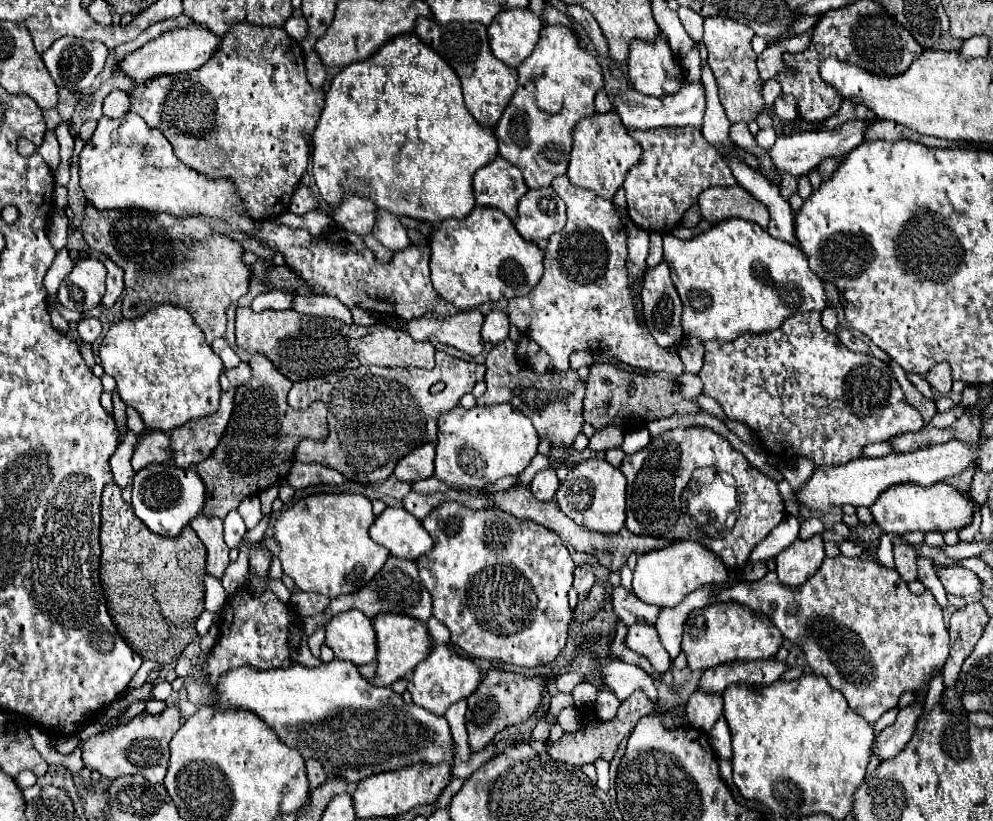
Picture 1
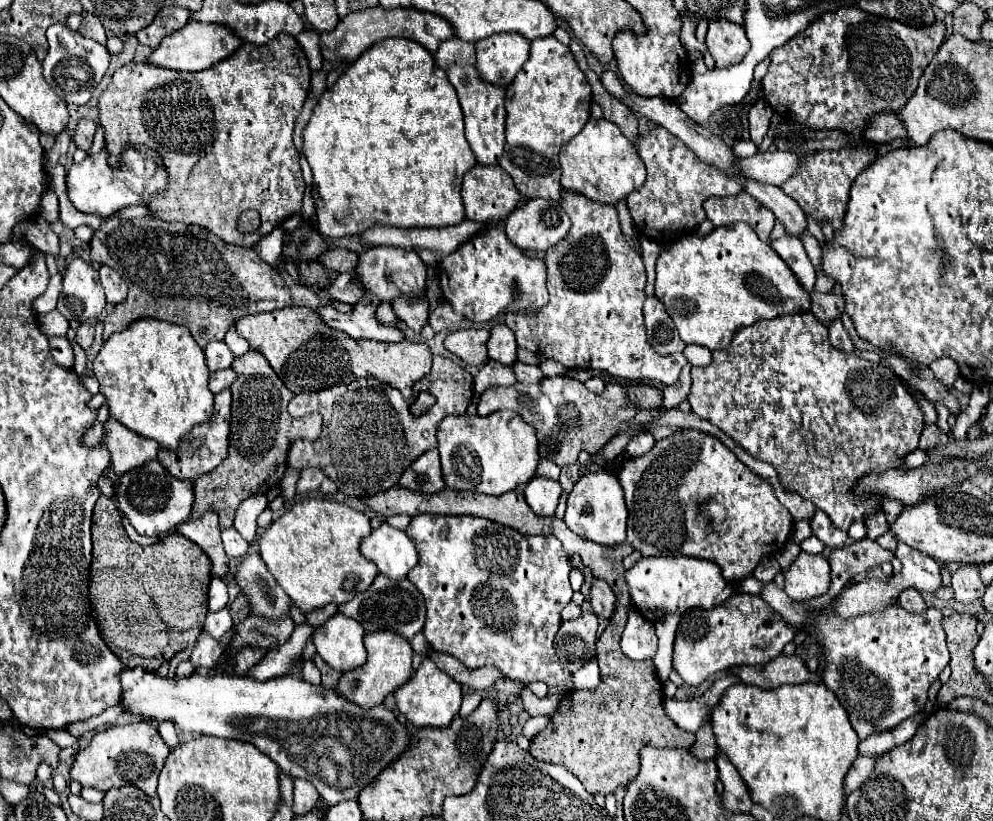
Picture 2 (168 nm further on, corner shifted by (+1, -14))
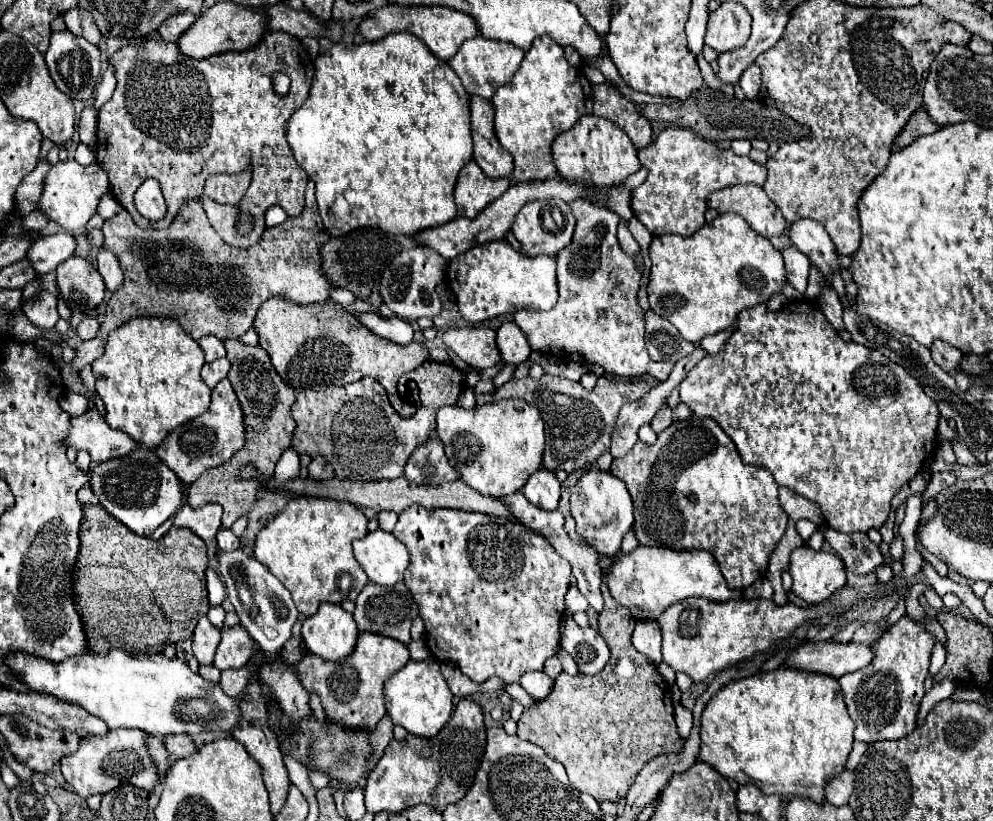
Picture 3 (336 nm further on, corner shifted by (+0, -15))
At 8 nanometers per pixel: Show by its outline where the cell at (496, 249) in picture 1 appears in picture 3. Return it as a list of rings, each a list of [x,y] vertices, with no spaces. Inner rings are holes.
[[[506,240],[486,242],[474,246],[448,262],[448,282],[456,294],[460,316],[478,324],[500,314],[514,314],[518,310],[550,310],[558,300],[556,288],[556,260],[552,256],[524,256],[516,252]]]

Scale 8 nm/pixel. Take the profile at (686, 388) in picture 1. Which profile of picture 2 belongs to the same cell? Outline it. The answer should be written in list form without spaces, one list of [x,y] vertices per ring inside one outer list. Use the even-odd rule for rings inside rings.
[[[685,365],[681,369],[681,377],[673,387],[665,387],[663,395],[665,395],[665,407],[679,407],[681,401],[685,401],[689,397],[691,391],[691,375],[689,375],[691,367]]]

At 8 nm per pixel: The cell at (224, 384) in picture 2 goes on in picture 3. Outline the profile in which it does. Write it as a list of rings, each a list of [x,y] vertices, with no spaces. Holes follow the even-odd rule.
[[[216,358],[214,362],[206,362],[202,366],[202,380],[210,388],[214,388],[222,378],[226,378],[228,370],[230,370],[230,362],[226,358]]]

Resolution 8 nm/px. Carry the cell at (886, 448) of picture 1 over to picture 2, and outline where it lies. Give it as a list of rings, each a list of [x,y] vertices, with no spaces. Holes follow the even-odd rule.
[[[917,449],[917,451],[913,451],[913,453],[903,457],[905,469],[915,469],[915,467],[919,467],[923,463],[929,463],[929,455],[925,451],[921,451],[921,449]]]

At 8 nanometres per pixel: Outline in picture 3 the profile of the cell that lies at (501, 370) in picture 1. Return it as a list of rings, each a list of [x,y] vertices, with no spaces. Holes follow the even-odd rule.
[[[544,374],[540,380],[532,380],[530,376],[522,380],[514,378],[508,384],[496,388],[492,394],[476,394],[476,404],[498,402],[508,396],[540,404],[546,430],[546,450],[542,464],[546,470],[566,470],[570,474],[592,466],[596,458],[610,448],[610,436],[622,404],[640,400],[648,390],[650,386],[644,380],[612,380],[606,376],[600,376],[592,390],[584,390],[580,382]]]

